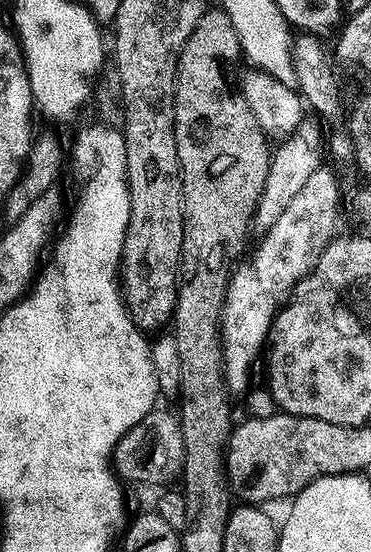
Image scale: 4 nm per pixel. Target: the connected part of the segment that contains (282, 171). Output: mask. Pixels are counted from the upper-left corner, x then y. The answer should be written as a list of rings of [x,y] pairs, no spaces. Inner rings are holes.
[[[313,114],[306,115],[301,122],[282,143],[276,147],[272,155],[269,174],[266,176],[265,186],[259,196],[258,206],[252,216],[249,232],[252,237],[260,238],[268,233],[275,225],[275,221],[281,217],[287,205],[295,195],[301,191],[301,187],[324,163],[323,156],[319,152],[321,148],[321,124],[322,121]]]

